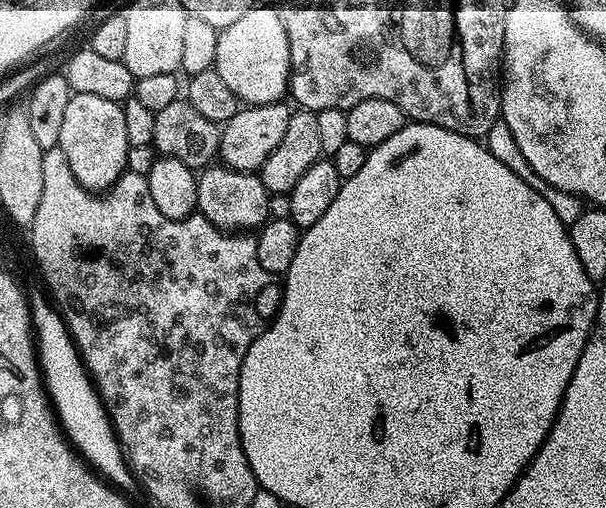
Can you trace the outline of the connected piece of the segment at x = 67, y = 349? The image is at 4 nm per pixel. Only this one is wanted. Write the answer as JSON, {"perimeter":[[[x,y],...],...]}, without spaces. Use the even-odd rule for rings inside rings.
{"perimeter":[[[37,294],[34,298],[32,295],[31,321],[35,327],[39,369],[56,417],[68,441],[90,463],[92,469],[104,475],[114,487],[122,491],[129,490],[135,486],[135,475],[116,437],[105,406],[101,404],[96,386],[93,385],[88,370],[81,361],[81,355],[73,342],[65,319],[46,295],[42,294]]]}

